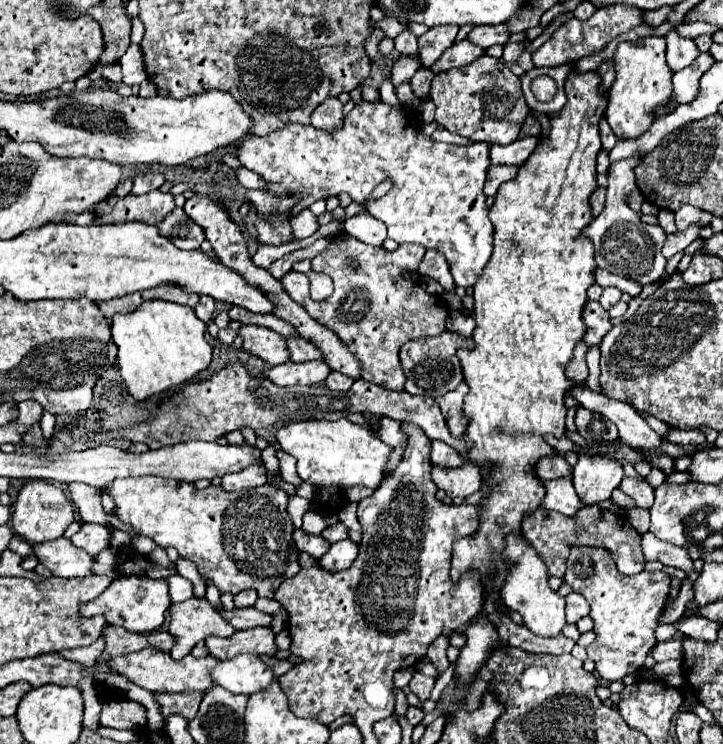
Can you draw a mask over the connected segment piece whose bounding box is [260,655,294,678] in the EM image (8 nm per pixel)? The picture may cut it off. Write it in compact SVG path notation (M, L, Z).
M262 655L260 658L274 670L274 676L276 678L280 678L282 674L286 674L294 664L292 662L288 662L288 660L278 660L278 658L274 656Z

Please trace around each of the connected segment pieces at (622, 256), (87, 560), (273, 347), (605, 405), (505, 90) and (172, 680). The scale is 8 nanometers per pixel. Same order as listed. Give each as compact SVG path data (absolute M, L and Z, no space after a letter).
M634 154L632 158L618 160L610 166L606 210L586 226L584 234L588 234L588 238L594 242L594 248L596 248L594 260L600 268L606 268L618 276L624 276L628 280L634 280L634 282L646 286L664 274L666 258L662 256L662 244L664 244L666 232L660 226L642 222L640 214L636 214L626 204L626 196L636 188L634 168L640 162L642 162L642 156Z
M56 538L50 542L34 544L32 546L34 556L38 558L40 564L44 564L54 576L60 578L80 578L92 574L92 558L76 548L68 538Z
M242 326L238 332L244 338L242 348L260 360L264 360L270 366L278 366L290 360L290 352L286 346L286 340L262 326Z
M586 384L572 386L568 390L568 394L578 404L582 404L586 410L598 412L598 414L606 416L608 420L612 420L618 426L622 442L630 442L630 446L646 446L646 450L650 450L650 446L654 446L654 442L662 442L662 438L646 424L646 420L628 404L610 400L600 392L592 392Z
M488 54L480 56L472 64L438 72L432 80L430 96L436 104L436 122L442 128L452 134L466 136L474 142L488 144L514 142L530 110L520 88L520 78L514 76L502 64L502 60L496 60Z
M142 648L138 652L126 654L126 656L116 656L116 658L104 658L106 666L112 668L116 674L128 678L132 684L148 690L148 692L182 692L182 690L210 690L214 682L210 682L210 670L212 666L218 664L218 658L214 656L204 656L204 658L194 658L192 654L184 656L182 660L172 660L166 652L158 648Z

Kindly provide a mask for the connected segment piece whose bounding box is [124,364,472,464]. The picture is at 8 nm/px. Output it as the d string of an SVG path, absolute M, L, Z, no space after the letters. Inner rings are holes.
M228 364L224 370L216 372L206 382L186 384L184 392L174 396L170 402L162 404L148 424L136 424L124 430L124 438L130 442L144 442L152 450L174 446L188 440L220 440L228 432L240 430L240 428L252 428L254 432L266 426L274 424L290 424L310 418L322 418L322 420L340 420L346 418L352 412L362 414L374 414L374 416L388 416L398 422L414 424L418 426L430 440L442 440L448 446L452 446L466 464L470 464L468 450L472 442L466 436L452 436L444 416L436 404L434 398L426 396L410 396L406 390L392 392L382 386L374 386L362 378L358 378L350 390L346 392L332 392L326 390L324 384L316 386L274 386L270 380L258 380L248 376L246 368L242 364Z

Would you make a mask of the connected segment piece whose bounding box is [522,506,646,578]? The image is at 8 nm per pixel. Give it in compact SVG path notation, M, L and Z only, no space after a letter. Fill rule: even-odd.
M584 506L574 516L564 516L558 512L538 508L524 516L522 534L538 550L540 558L548 566L550 576L560 576L560 578L564 576L566 558L572 546L596 546L596 548L608 550L616 562L616 568L626 576L634 576L642 572L646 564L640 550L640 534L630 526L628 518L626 516L620 518L618 514L604 510L600 506Z

